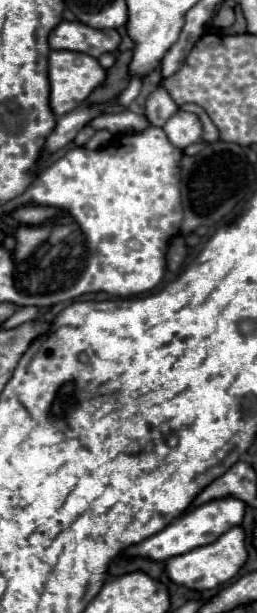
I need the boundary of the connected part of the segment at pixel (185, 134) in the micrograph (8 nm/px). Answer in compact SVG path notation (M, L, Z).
M178 110L178 114L174 114L166 124L164 124L166 136L170 138L170 142L174 146L178 146L180 150L184 150L190 144L196 144L202 140L202 122L196 114L192 112L184 112Z

